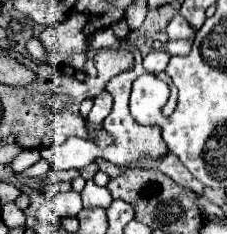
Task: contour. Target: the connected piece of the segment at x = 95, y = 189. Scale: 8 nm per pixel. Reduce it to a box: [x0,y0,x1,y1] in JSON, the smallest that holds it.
[81,179,113,209]

